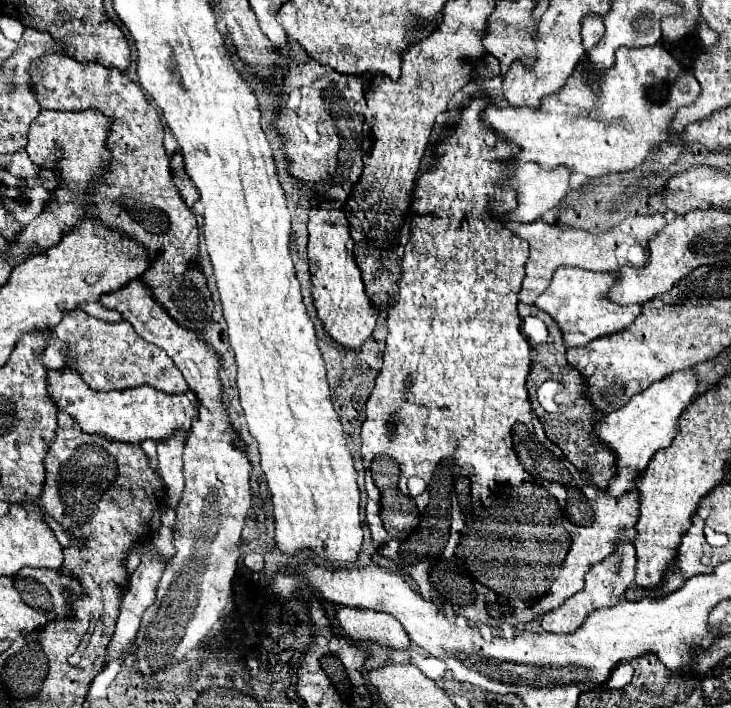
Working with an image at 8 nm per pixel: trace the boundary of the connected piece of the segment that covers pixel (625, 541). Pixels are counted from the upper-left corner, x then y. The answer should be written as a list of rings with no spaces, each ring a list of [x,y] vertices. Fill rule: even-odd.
[[[617,538],[615,554],[607,556],[603,562],[595,564],[587,572],[583,590],[579,590],[575,596],[571,596],[569,600],[565,600],[563,606],[559,606],[559,608],[555,608],[555,610],[551,610],[551,612],[547,612],[543,616],[543,620],[541,620],[543,630],[545,632],[555,632],[555,634],[571,634],[571,632],[575,632],[593,610],[615,606],[619,602],[619,598],[623,596],[623,592],[633,582],[635,582],[635,548],[633,548],[633,544],[631,544],[629,538]]]

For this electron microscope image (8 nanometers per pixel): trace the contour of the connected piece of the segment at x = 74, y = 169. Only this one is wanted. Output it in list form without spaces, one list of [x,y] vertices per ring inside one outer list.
[[[41,110],[39,116],[31,122],[31,130],[27,134],[27,152],[29,158],[35,164],[43,164],[45,158],[49,156],[49,150],[59,150],[63,152],[63,158],[59,162],[61,174],[65,178],[63,186],[55,194],[55,202],[45,208],[43,214],[39,214],[33,222],[29,222],[27,230],[23,230],[17,238],[15,244],[11,244],[11,256],[5,258],[11,266],[17,266],[19,262],[25,262],[31,254],[31,246],[39,246],[43,250],[53,248],[61,238],[63,230],[73,230],[79,220],[85,214],[83,208],[83,198],[85,198],[85,188],[89,186],[89,180],[103,174],[109,166],[109,150],[105,148],[105,136],[109,132],[111,120],[95,110],[83,110],[83,112],[61,112],[61,110]]]

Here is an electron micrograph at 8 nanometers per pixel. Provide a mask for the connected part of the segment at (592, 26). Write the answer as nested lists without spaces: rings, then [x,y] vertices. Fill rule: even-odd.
[[[589,14],[583,18],[581,22],[581,38],[583,38],[583,48],[591,50],[593,46],[597,46],[597,42],[601,40],[601,34],[605,32],[603,28],[603,20],[597,18],[595,14]]]

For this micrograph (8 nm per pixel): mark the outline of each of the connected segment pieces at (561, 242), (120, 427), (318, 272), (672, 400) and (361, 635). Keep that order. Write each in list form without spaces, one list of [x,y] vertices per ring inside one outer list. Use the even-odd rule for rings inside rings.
[[[663,214],[655,216],[627,216],[619,226],[603,234],[591,234],[579,228],[561,230],[559,226],[547,224],[543,220],[513,226],[511,232],[529,242],[529,260],[525,266],[525,278],[519,292],[523,304],[533,304],[535,298],[549,286],[553,272],[559,266],[575,266],[591,272],[613,272],[621,266],[643,266],[647,256],[647,242],[667,224]]]
[[[65,368],[63,372],[51,370],[47,390],[53,402],[59,406],[59,410],[71,414],[85,432],[89,434],[103,432],[113,440],[129,442],[129,444],[141,444],[143,440],[161,442],[173,436],[177,430],[189,434],[191,422],[199,410],[197,396],[193,396],[191,390],[185,394],[167,394],[151,386],[139,386],[121,392],[101,394],[101,392],[91,392],[89,386],[81,380],[81,376],[69,368]]]
[[[315,200],[309,210],[309,272],[311,272],[311,294],[317,308],[317,316],[323,322],[325,332],[343,348],[359,350],[365,340],[373,334],[379,310],[365,294],[361,270],[355,256],[345,248],[349,240],[349,224],[339,202]]]
[[[691,370],[673,372],[669,378],[663,378],[659,382],[653,382],[647,390],[635,394],[631,402],[627,402],[623,408],[603,416],[593,428],[595,436],[603,446],[607,446],[615,454],[615,476],[611,478],[607,486],[607,494],[617,498],[625,492],[635,490],[637,476],[645,470],[651,456],[667,448],[675,436],[677,430],[677,418],[681,412],[691,404],[691,398],[697,392],[697,376]]]
[[[337,608],[337,620],[341,622],[343,632],[351,640],[373,640],[379,646],[389,648],[407,648],[409,638],[401,624],[385,614],[385,612],[373,612],[373,610],[361,610],[361,608]]]

